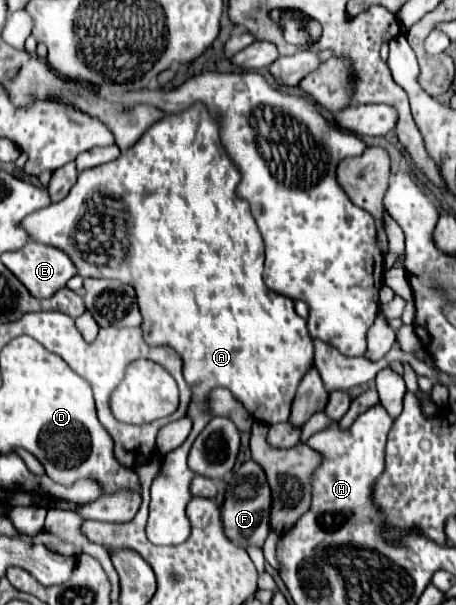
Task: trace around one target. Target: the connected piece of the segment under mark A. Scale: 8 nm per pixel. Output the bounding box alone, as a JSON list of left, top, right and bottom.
[20,103,314,545]

